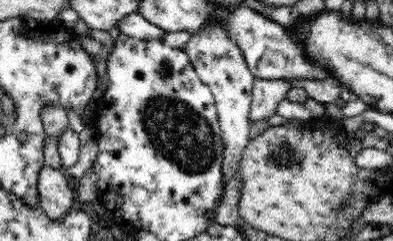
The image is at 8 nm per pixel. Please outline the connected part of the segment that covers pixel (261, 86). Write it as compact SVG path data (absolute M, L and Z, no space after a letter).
M255 78L249 118L251 124L276 115L278 103L285 99L291 87L289 80Z

